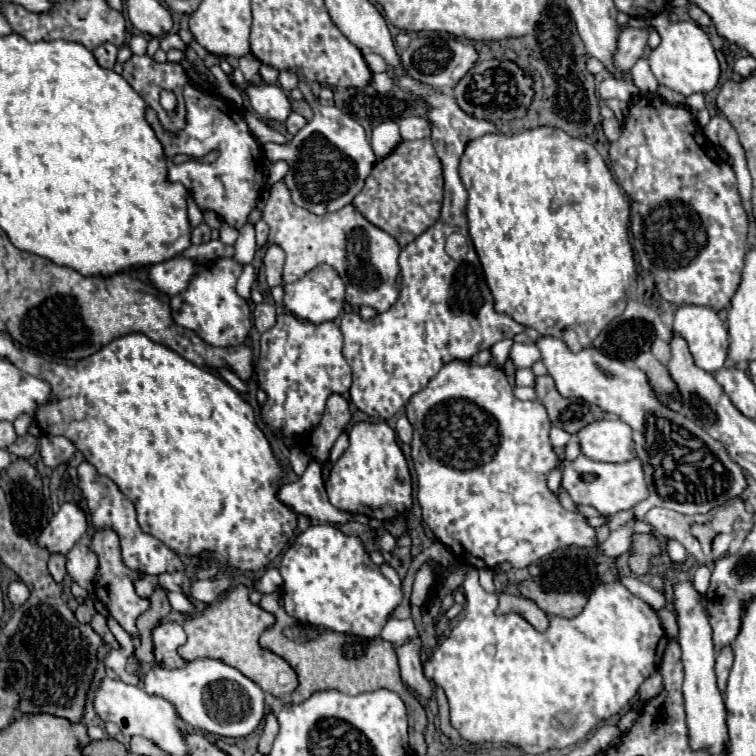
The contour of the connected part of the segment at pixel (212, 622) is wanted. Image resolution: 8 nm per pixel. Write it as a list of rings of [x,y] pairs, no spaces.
[[[236,586],[226,594],[226,598],[222,598],[216,604],[210,604],[200,616],[184,622],[184,632],[188,634],[188,640],[184,646],[180,646],[178,652],[188,662],[198,660],[198,658],[222,660],[228,666],[238,668],[250,680],[254,680],[264,692],[276,698],[282,698],[296,690],[298,678],[292,666],[284,658],[262,648],[258,642],[260,634],[268,630],[274,622],[276,618],[270,612],[250,602],[246,586]]]

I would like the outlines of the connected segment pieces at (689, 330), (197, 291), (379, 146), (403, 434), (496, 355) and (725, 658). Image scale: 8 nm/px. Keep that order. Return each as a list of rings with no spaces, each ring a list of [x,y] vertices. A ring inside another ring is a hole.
[[[680,306],[674,316],[674,332],[688,340],[698,368],[718,372],[726,366],[728,330],[710,306]]]
[[[220,258],[208,262],[198,270],[188,288],[170,298],[172,318],[178,326],[194,330],[210,346],[240,346],[248,340],[252,330],[252,314],[248,302],[236,294],[236,280],[242,272],[242,266],[234,258]]]
[[[382,122],[372,130],[370,144],[372,144],[372,150],[378,160],[388,156],[400,142],[402,142],[402,138],[400,138],[396,122]]]
[[[406,416],[398,418],[398,422],[396,422],[396,434],[398,434],[398,438],[404,444],[410,444],[410,440],[412,440],[412,426],[410,426],[410,422],[408,422]]]
[[[500,340],[496,342],[490,352],[492,352],[492,362],[494,364],[504,364],[508,360],[508,352],[510,352],[510,346],[512,346],[512,340]]]
[[[724,646],[720,652],[718,652],[718,658],[716,658],[716,676],[718,676],[718,688],[725,691],[728,674],[730,674],[730,668],[732,668],[732,660],[734,660],[734,654],[732,654],[732,648],[730,646]]]

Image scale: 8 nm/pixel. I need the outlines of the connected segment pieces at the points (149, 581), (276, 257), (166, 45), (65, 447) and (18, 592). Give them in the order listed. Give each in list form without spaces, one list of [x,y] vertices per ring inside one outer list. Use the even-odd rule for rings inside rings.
[[[145,575],[140,580],[136,581],[135,588],[136,593],[140,594],[140,597],[151,596],[154,593],[155,588],[158,586],[158,577],[152,575]]]
[[[270,246],[266,250],[266,256],[264,256],[264,268],[266,268],[266,280],[268,280],[268,286],[274,288],[274,286],[282,286],[282,266],[284,266],[284,252],[276,246]]]
[[[170,32],[162,38],[162,50],[170,50],[170,48],[178,48],[178,50],[184,50],[184,42],[180,40],[178,34]]]
[[[50,434],[40,436],[40,456],[42,462],[50,468],[70,462],[74,458],[74,452],[76,452],[74,444],[64,436],[50,436]]]
[[[22,580],[10,582],[10,586],[8,586],[8,598],[10,598],[12,604],[20,606],[20,604],[24,604],[28,600],[28,596],[30,596],[30,590],[28,590],[28,586]]]

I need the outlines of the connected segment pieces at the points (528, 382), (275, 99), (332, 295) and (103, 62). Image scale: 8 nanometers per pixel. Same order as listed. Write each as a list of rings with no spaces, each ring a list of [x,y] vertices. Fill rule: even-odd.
[[[518,368],[516,370],[516,384],[518,386],[534,386],[534,374],[530,368]]]
[[[248,84],[244,88],[254,112],[266,120],[286,120],[290,110],[292,110],[292,104],[286,96],[286,92],[276,86],[276,84],[260,84],[260,86],[254,86],[254,84]]]
[[[314,268],[304,280],[284,284],[284,306],[312,324],[330,322],[344,308],[344,284],[332,268]]]
[[[104,42],[94,50],[94,56],[96,56],[96,60],[98,60],[98,64],[102,68],[114,68],[116,54],[118,54],[118,48],[114,44],[110,44],[110,42]]]

